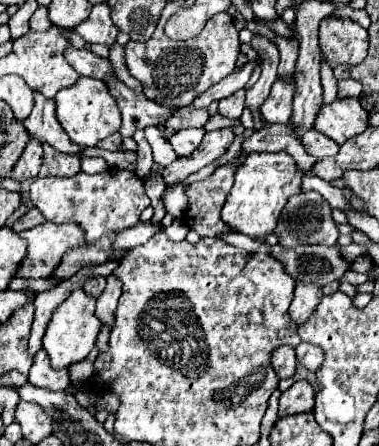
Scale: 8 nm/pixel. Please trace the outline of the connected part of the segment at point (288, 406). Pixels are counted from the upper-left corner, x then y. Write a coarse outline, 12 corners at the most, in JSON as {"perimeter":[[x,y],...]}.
{"perimeter":[[295,382],[279,398],[279,416],[311,412],[315,392]]}

